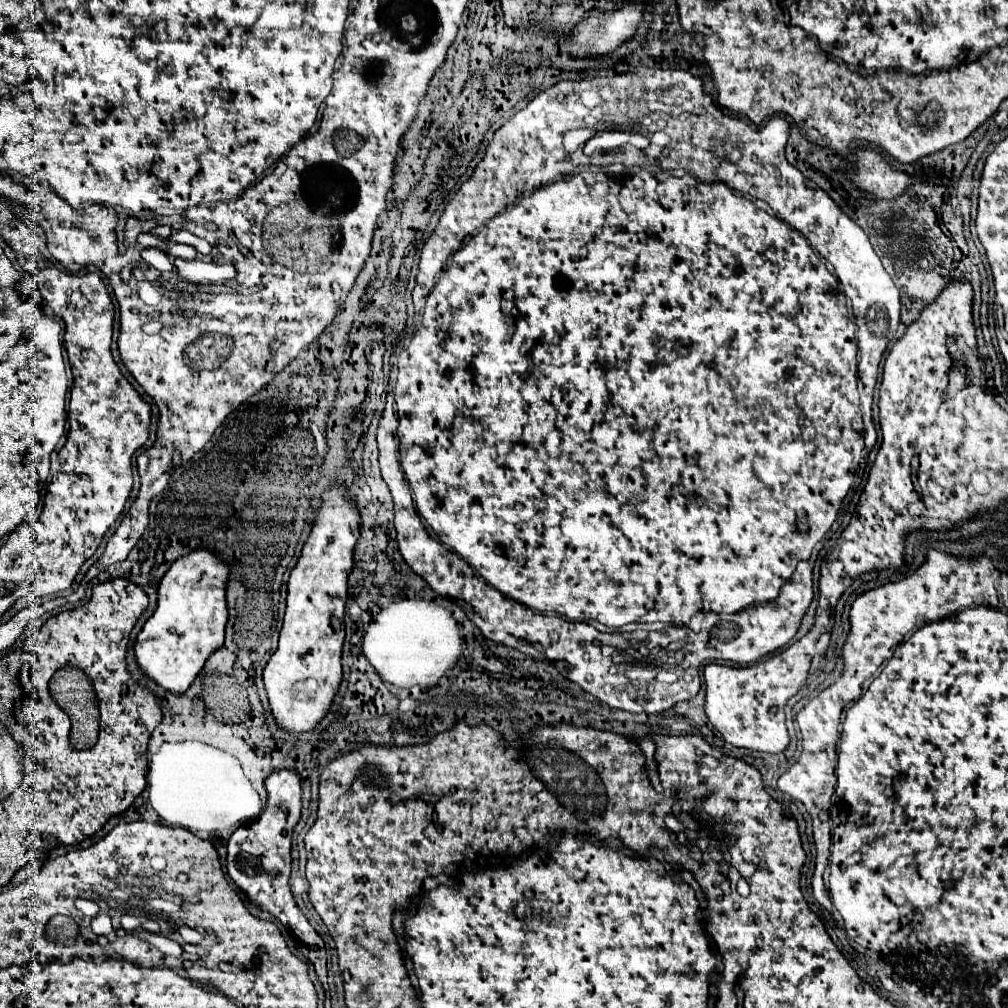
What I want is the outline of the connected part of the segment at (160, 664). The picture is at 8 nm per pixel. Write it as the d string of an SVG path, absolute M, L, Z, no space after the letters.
M195 550L187 554L187 558L173 562L161 578L157 608L135 640L135 660L141 672L167 692L183 694L193 684L207 658L223 646L227 624L227 576L229 568L225 568L219 558L213 558L209 550Z

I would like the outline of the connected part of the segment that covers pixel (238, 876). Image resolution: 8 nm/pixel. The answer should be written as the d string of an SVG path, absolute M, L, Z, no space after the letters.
M277 770L265 780L267 788L267 804L263 812L239 826L227 844L227 874L231 880L249 896L249 900L263 912L273 914L285 928L291 928L293 934L305 944L313 946L303 950L303 954L315 966L315 972L321 982L327 982L327 954L321 936L311 928L303 912L297 908L291 890L289 890L289 874L291 874L291 834L301 818L301 780L291 770Z

